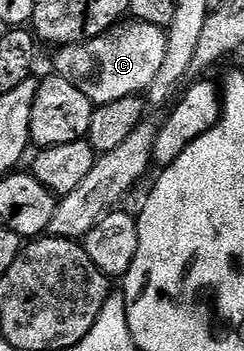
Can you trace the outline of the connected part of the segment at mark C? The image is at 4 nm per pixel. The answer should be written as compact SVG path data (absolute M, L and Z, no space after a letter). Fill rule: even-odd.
M136 19L122 20L95 39L78 45L60 46L53 57L56 76L67 79L67 83L75 83L75 87L94 106L144 94L167 56L165 35L166 30L162 26Z

